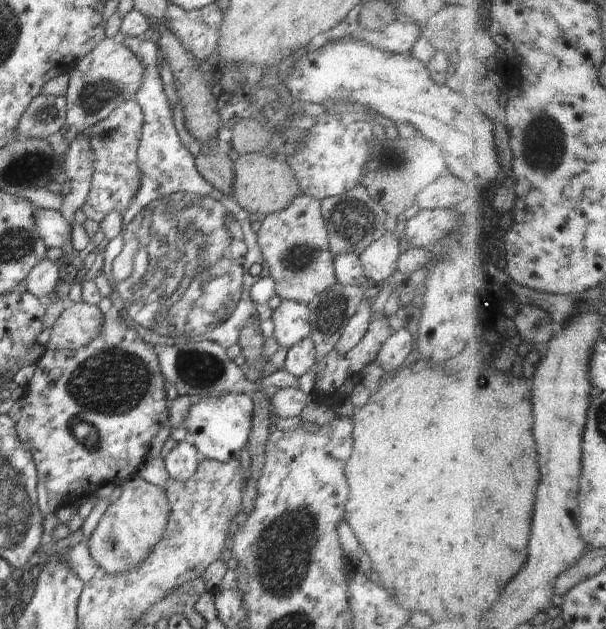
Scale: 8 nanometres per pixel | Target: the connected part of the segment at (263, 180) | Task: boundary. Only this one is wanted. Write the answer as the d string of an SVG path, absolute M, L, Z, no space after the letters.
M263 152L241 154L234 163L234 169L235 178L232 196L250 214L256 213L259 216L277 213L289 207L293 200L302 193L292 167L289 167L284 158Z

